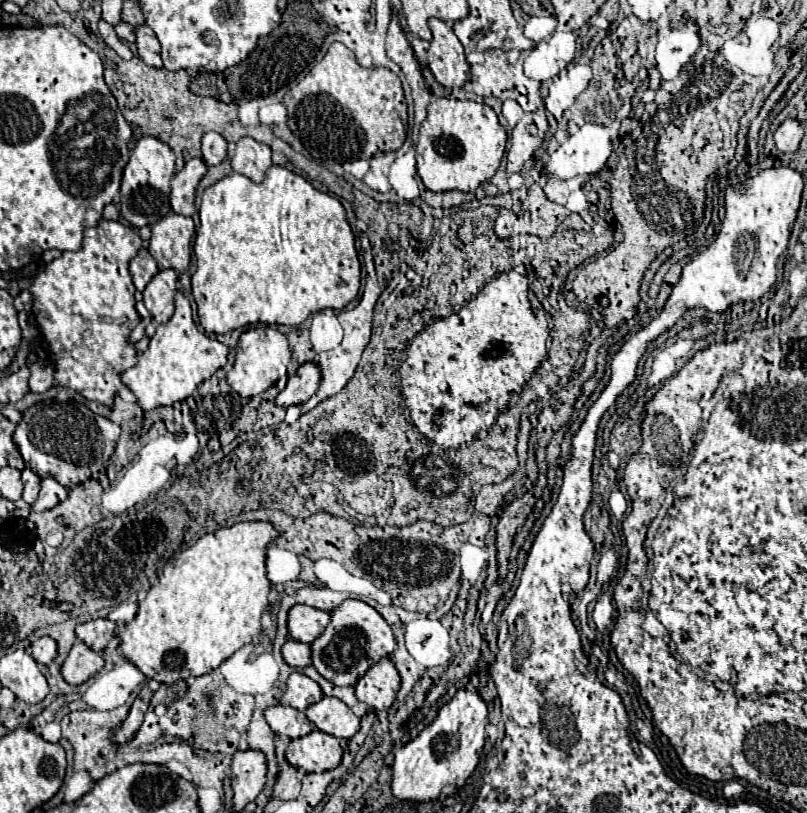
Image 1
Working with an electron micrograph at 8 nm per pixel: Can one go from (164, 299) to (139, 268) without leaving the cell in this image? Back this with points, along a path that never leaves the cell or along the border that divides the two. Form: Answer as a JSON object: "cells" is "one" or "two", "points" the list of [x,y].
{"cells":"two","points":[[142,292],[146,288],[146,285],[148,285],[148,283],[152,280],[152,277],[159,273],[159,270]]}

